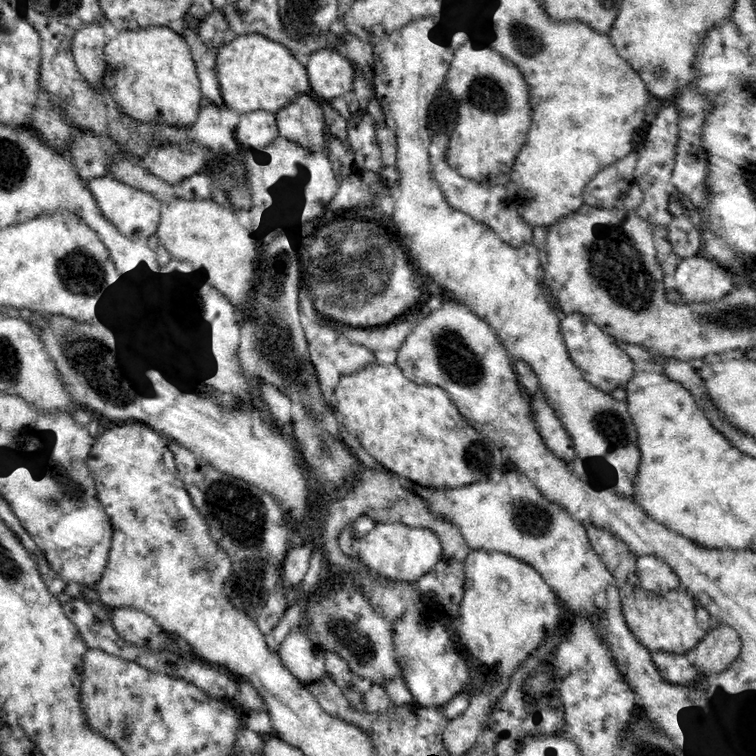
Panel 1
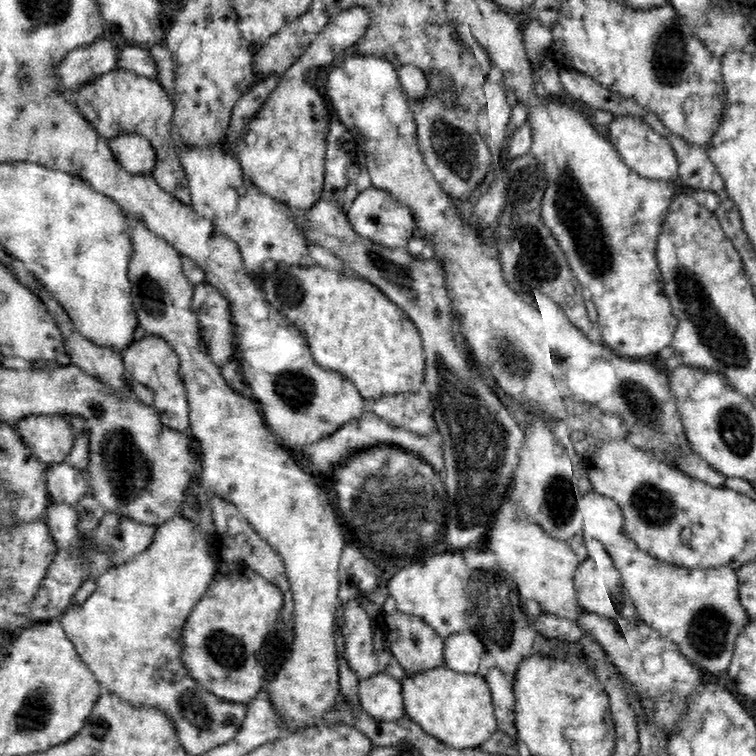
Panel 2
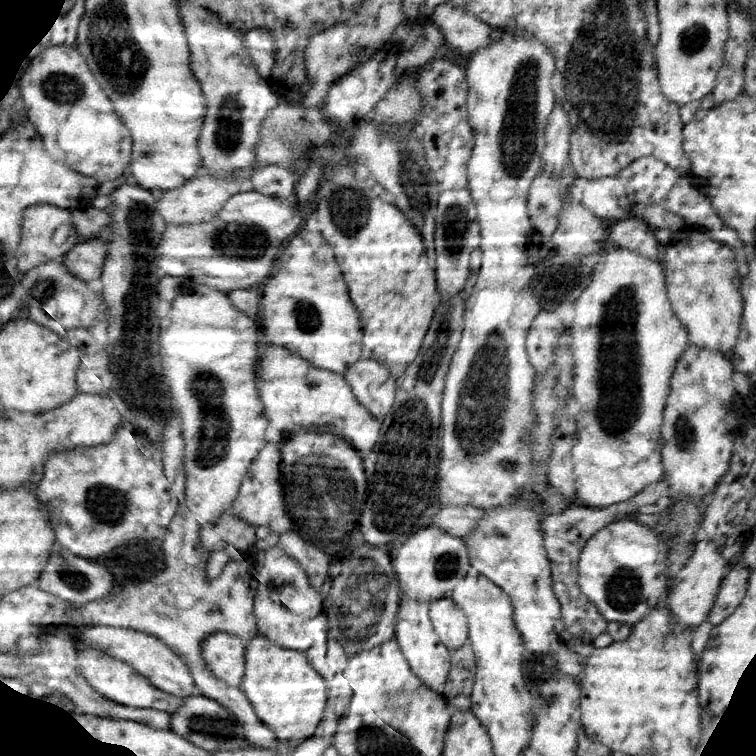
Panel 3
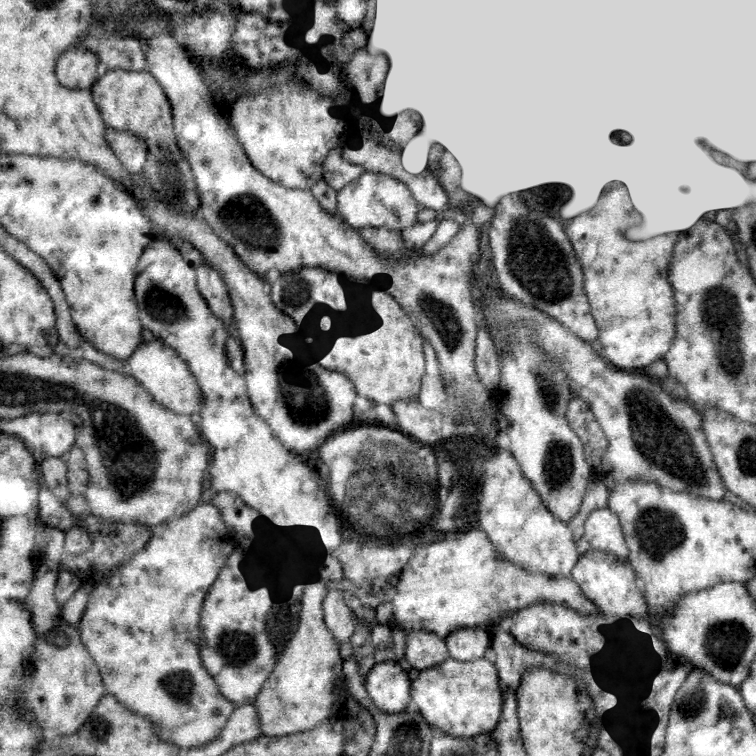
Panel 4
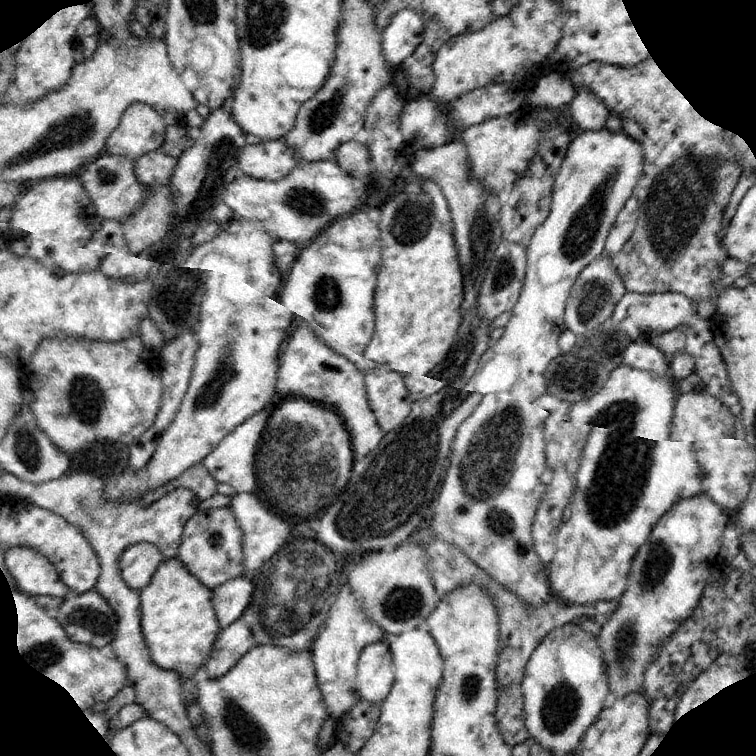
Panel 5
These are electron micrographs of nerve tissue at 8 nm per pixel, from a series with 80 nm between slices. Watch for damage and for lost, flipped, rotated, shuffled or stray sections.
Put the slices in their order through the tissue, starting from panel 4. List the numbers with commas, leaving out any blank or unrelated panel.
4, 1, 2, 5, 3

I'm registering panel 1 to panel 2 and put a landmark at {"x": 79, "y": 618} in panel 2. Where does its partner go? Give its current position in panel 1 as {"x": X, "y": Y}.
{"x": 646, "y": 109}

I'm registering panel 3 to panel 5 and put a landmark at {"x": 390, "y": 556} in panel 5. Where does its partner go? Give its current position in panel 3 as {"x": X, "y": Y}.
{"x": 424, "y": 533}

